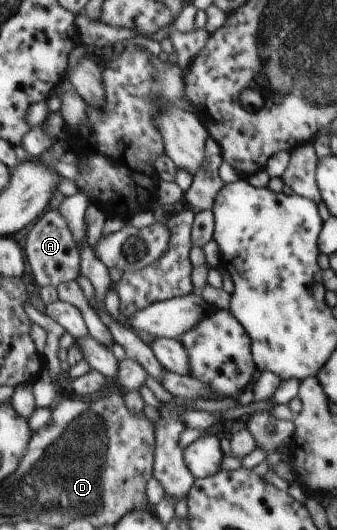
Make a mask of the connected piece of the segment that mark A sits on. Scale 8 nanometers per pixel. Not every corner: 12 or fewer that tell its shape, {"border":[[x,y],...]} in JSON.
{"border":[[60,210],[29,231],[25,256],[36,282],[80,275],[79,243]]}

